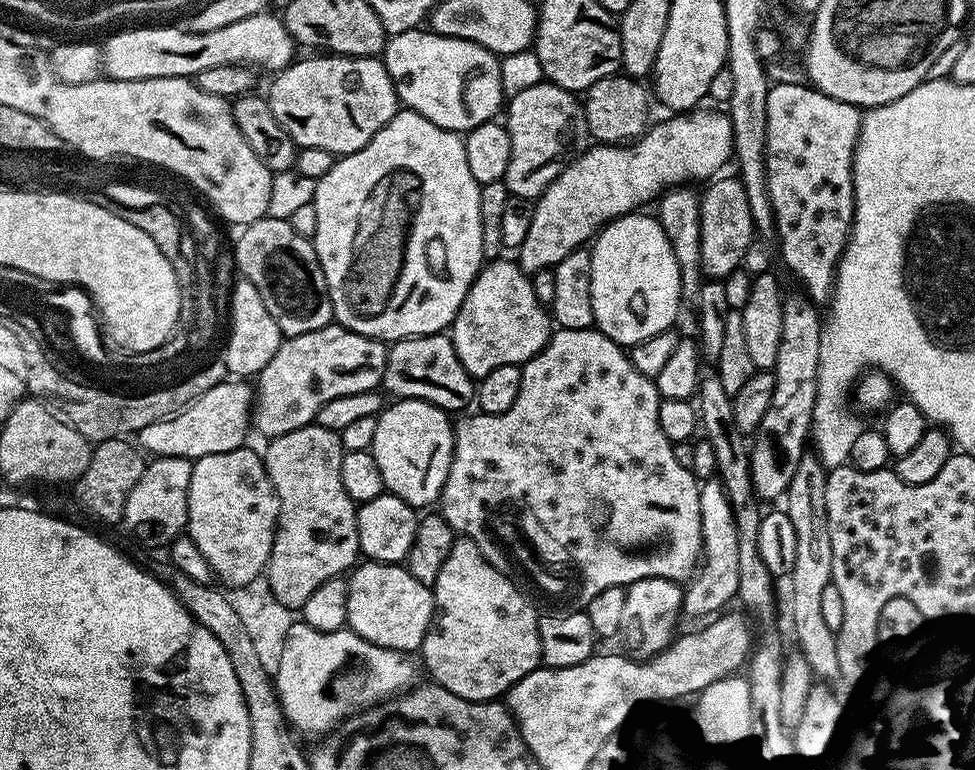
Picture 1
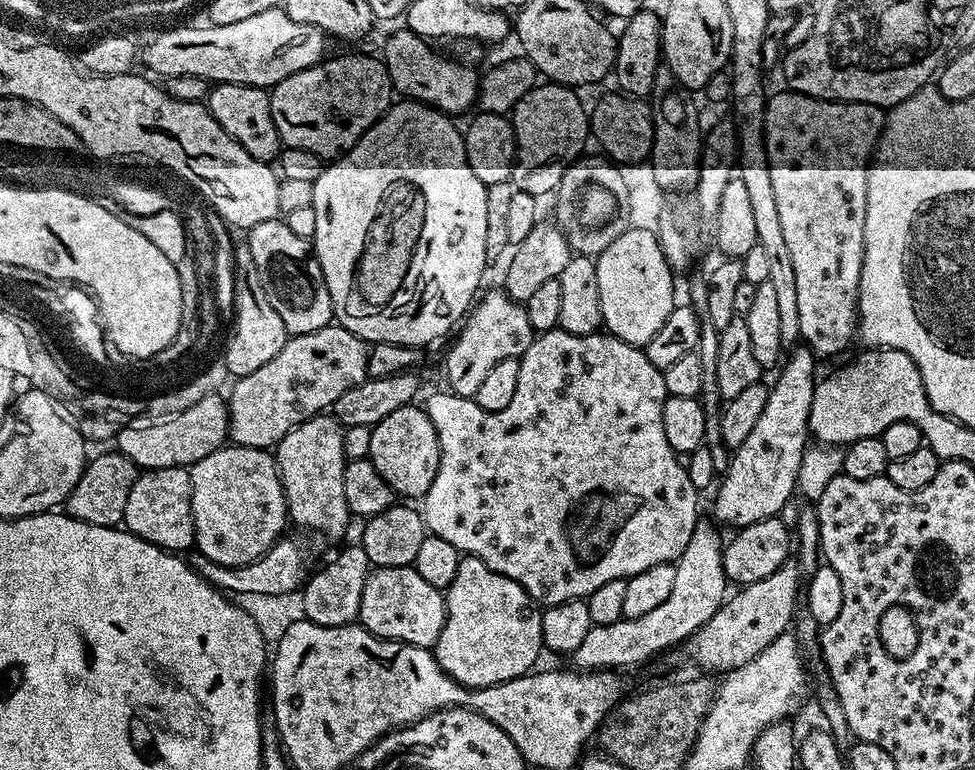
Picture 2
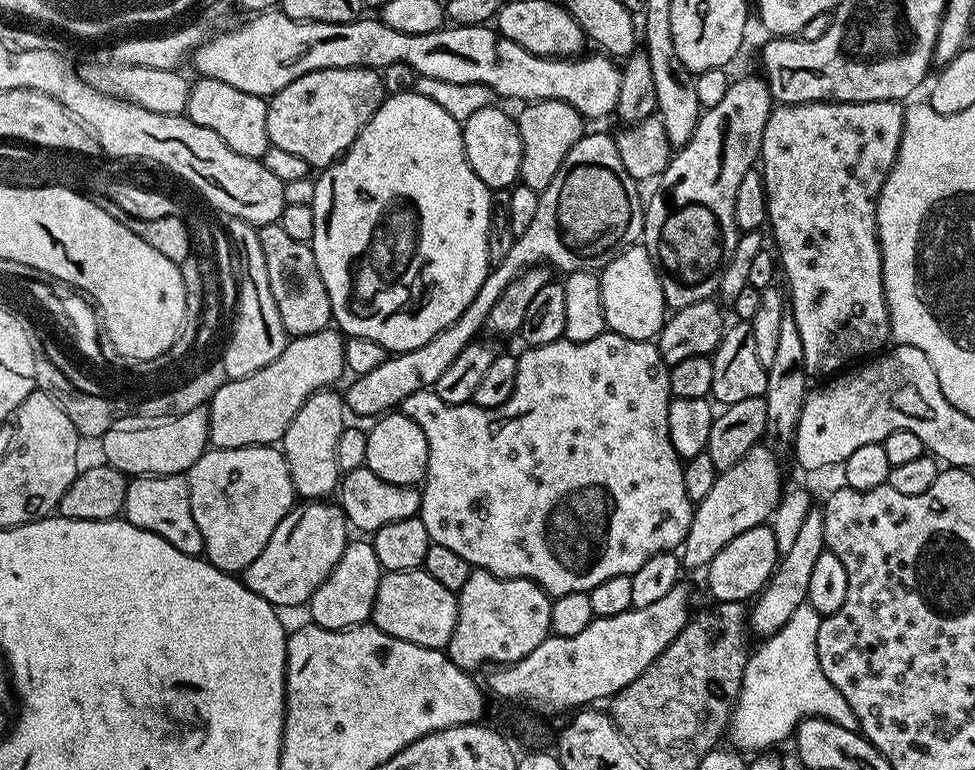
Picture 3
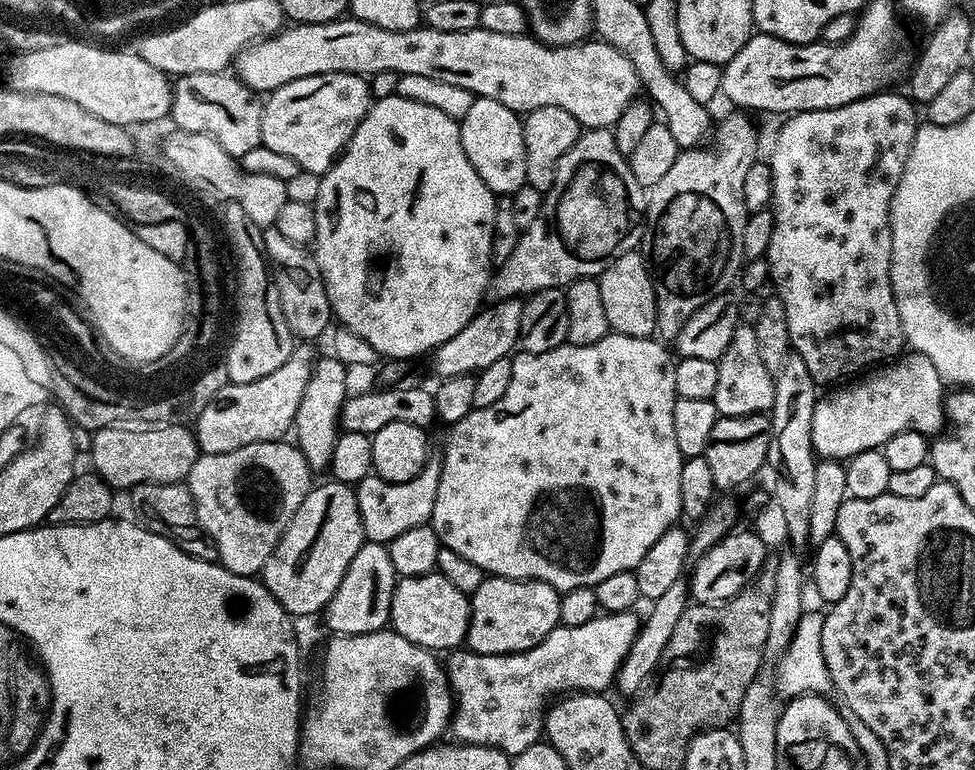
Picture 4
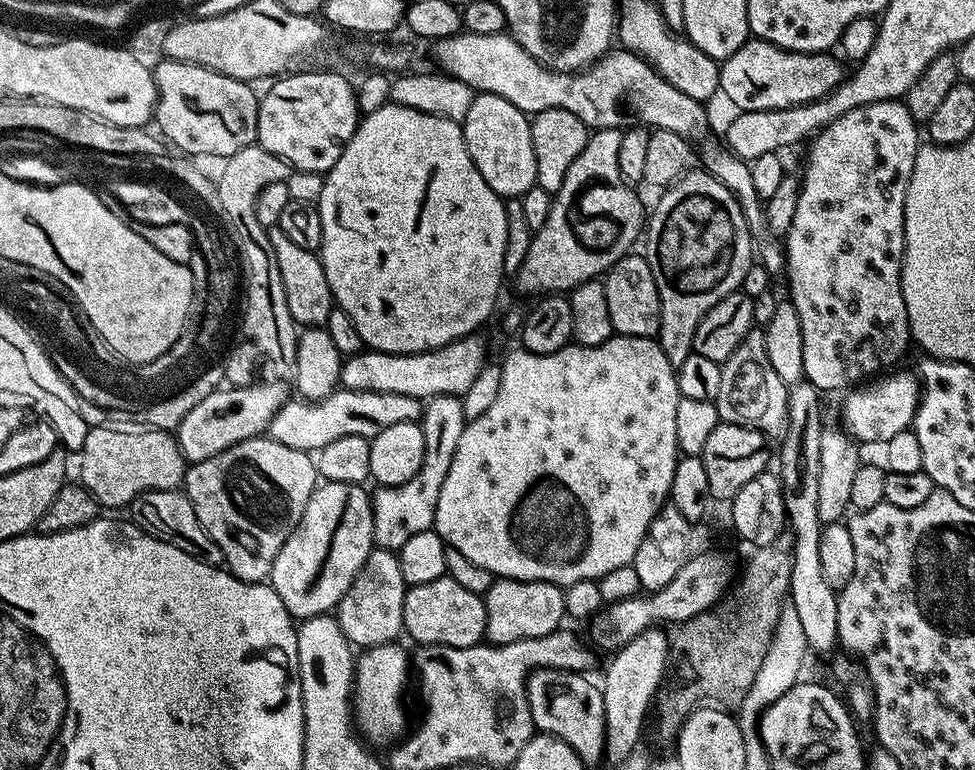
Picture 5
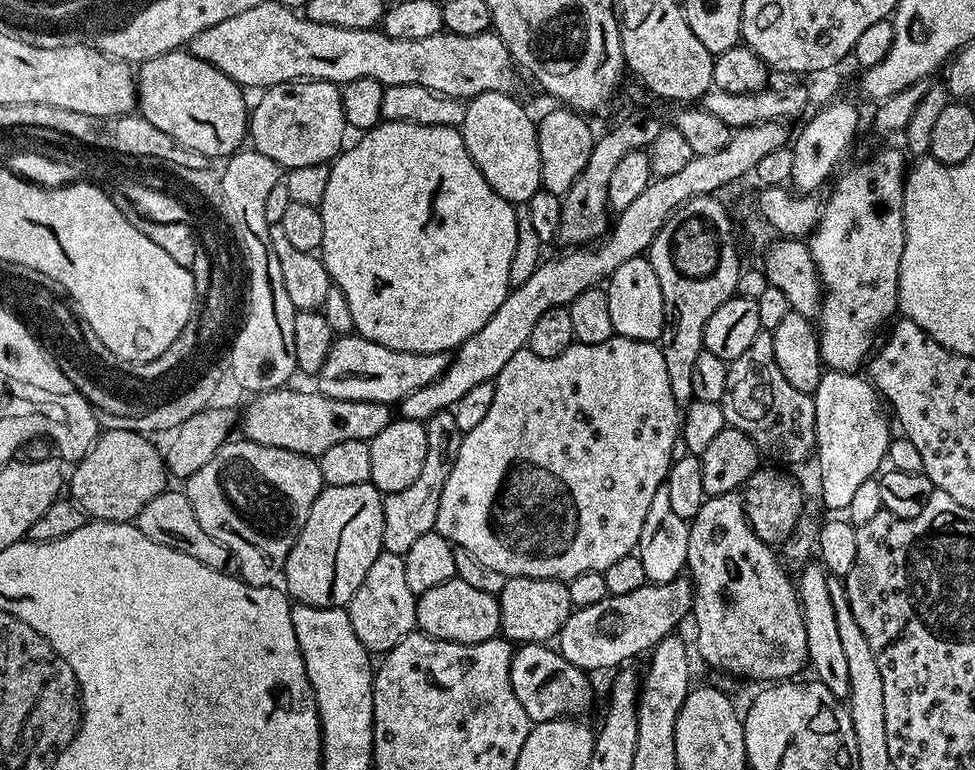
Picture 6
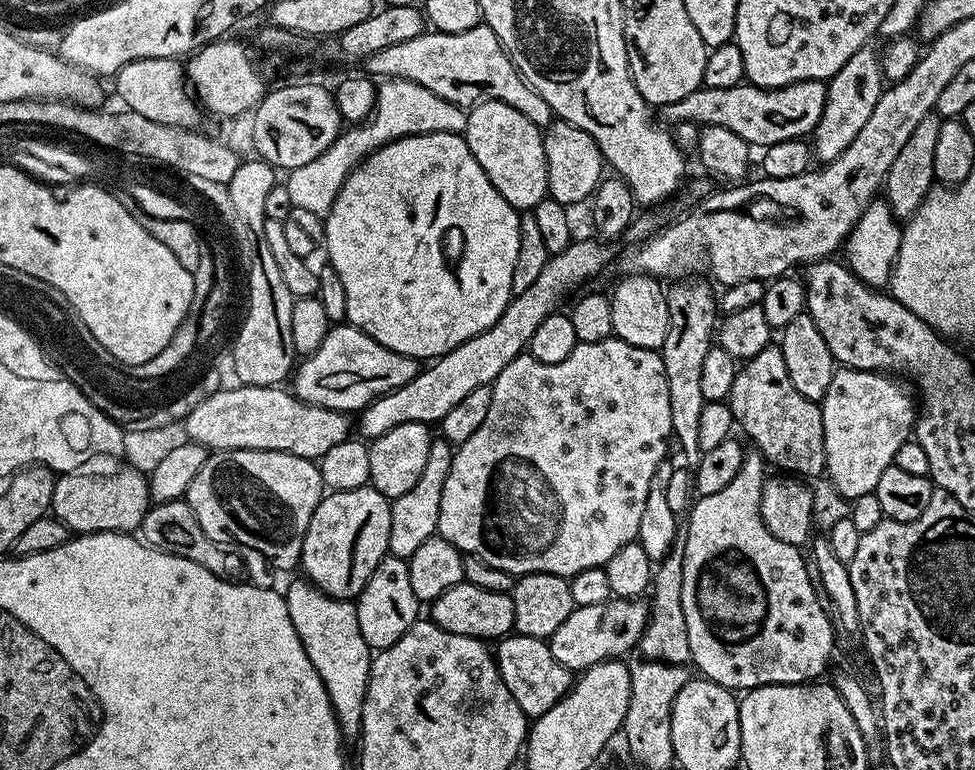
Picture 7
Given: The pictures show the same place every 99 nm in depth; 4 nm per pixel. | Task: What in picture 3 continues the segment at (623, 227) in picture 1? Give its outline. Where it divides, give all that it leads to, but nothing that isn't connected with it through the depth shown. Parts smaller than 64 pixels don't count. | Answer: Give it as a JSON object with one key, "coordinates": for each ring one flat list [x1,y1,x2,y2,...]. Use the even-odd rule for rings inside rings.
{"coordinates":[[642,246,624,249,604,267,599,277,607,327,631,340,659,337,666,319,666,305,656,267,646,249]]}

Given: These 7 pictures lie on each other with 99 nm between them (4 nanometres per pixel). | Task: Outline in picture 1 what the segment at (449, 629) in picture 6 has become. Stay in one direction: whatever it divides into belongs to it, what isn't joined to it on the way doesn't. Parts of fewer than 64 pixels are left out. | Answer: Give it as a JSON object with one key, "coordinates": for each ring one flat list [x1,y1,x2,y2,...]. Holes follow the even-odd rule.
{"coordinates":[[370,559,357,563,346,579,347,627,366,638,366,642,374,642,374,646,405,654,419,653,435,611,431,587,418,582,403,563,383,564]]}

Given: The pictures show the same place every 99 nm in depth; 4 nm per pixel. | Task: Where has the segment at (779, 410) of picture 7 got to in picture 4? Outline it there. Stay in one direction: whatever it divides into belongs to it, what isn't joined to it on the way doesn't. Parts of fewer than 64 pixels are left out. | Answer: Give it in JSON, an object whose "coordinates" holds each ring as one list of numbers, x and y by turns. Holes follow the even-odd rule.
{"coordinates":[[741,323,730,338,730,346,718,361,718,383,712,401,720,416,758,416,771,413,774,402,774,373,766,370,758,355,758,334,751,324]]}

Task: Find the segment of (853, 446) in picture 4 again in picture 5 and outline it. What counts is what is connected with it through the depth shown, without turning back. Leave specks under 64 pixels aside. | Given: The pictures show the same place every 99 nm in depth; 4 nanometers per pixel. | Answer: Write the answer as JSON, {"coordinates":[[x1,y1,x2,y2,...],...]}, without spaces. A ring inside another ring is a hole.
{"coordinates":[[911,371,895,372,881,375,863,386,853,387,845,395,849,396,845,398,844,409,840,412,841,418,844,419,842,427,861,445,879,445,894,438,894,434,911,429,912,419,916,417,916,408,920,405,920,382],[892,374,893,376,888,376]]}

